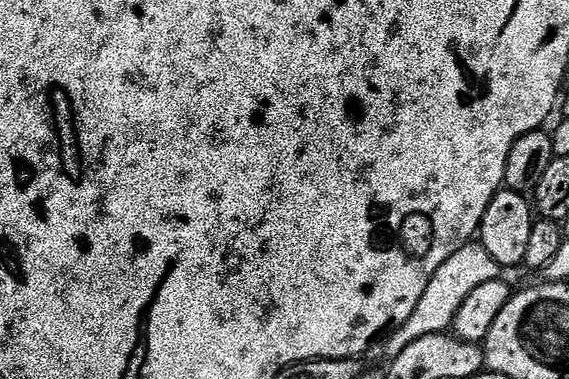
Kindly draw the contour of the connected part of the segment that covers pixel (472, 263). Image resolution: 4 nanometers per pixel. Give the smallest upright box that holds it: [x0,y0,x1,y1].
[384,240,502,359]

